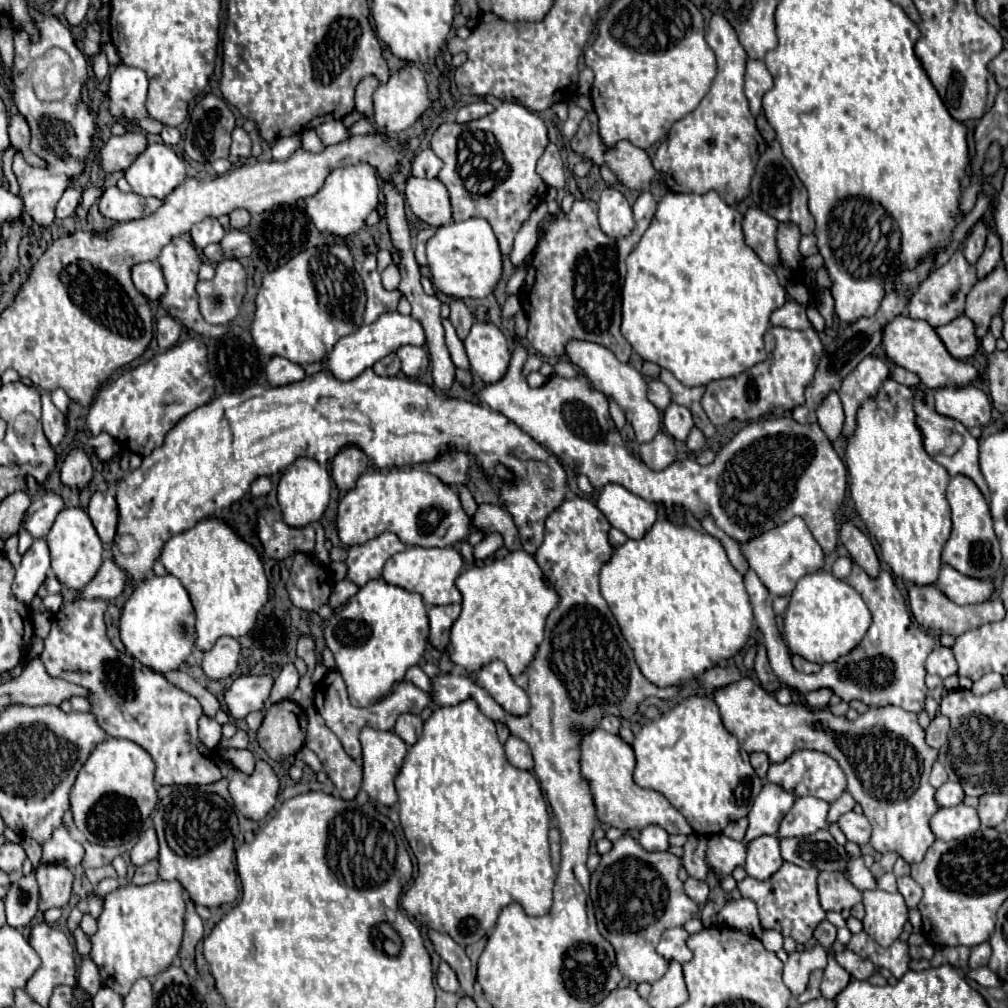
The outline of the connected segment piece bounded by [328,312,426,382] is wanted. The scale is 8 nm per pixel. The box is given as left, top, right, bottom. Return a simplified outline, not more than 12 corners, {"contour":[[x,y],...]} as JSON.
{"contour":[[384,312],[340,338],[328,368],[346,382],[400,346],[426,344],[420,320]]}

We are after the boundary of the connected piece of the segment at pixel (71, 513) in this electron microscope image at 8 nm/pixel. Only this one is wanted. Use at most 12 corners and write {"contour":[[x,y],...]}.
{"contour":[[64,508],[46,536],[52,572],[82,590],[102,542],[82,508]]}

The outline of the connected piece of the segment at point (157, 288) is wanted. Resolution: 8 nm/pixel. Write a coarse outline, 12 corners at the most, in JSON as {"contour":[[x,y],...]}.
{"contour":[[156,262],[132,268],[134,286],[148,298],[160,300],[166,282]]}

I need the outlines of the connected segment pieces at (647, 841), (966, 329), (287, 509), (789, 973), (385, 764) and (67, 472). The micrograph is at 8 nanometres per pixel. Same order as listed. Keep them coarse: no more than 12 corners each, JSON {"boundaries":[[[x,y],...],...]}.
{"boundaries":[[[660,826],[640,830],[640,846],[648,852],[668,850],[668,834]],[[966,316],[938,326],[936,334],[956,360],[978,348]],[[312,458],[290,464],[278,484],[282,518],[304,528],[330,502],[330,474]],[[820,944],[792,952],[784,964],[784,984],[798,998],[816,968],[826,966]],[[392,730],[360,732],[362,790],[384,806],[398,802],[394,776],[406,742]],[[82,448],[68,452],[60,466],[62,482],[84,488],[92,462]]]}

